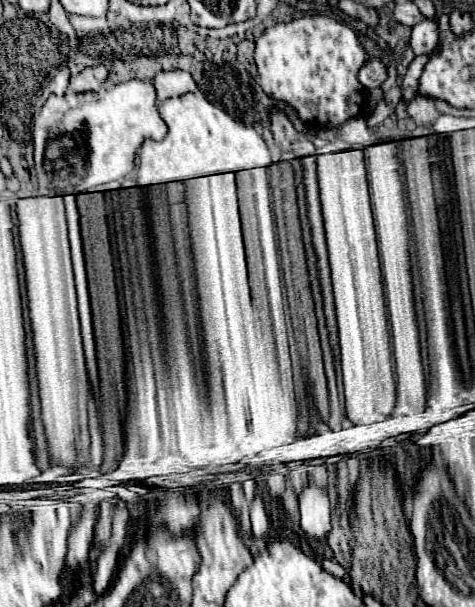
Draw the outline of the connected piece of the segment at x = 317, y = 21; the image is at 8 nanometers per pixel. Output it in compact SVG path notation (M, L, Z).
M303 16L303 18L295 18L295 20L291 20L291 22L281 22L281 24L275 24L275 26L267 28L267 30L255 40L255 64L257 64L257 78L255 78L255 80L257 80L257 84L259 84L259 86L263 88L263 92L265 92L269 98L273 98L275 102L279 102L279 104L289 104L289 106L297 112L297 116L299 116L305 124L311 124L311 126L313 126L313 124L325 126L325 124L331 124L331 122L335 122L335 126L339 126L339 124L347 122L351 116L355 116L355 114L361 110L361 104L363 104L365 96L363 96L363 86L361 86L357 74L359 74L359 68L361 68L365 62L367 62L367 52L365 52L365 48L363 48L363 44L361 44L359 36L357 36L349 26L337 22L337 20L329 18L329 16Z

